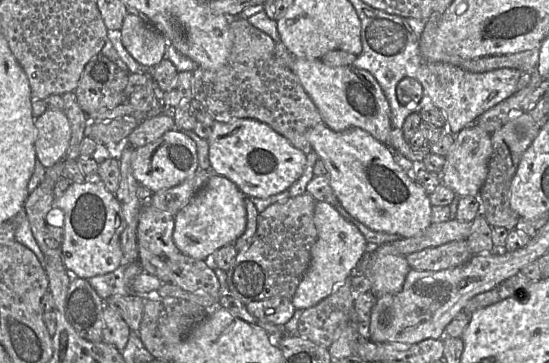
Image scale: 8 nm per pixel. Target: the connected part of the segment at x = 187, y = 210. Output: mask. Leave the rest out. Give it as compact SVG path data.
M212 174L206 184L175 215L173 241L179 251L199 260L206 260L217 249L234 245L246 229L245 195L229 179Z

